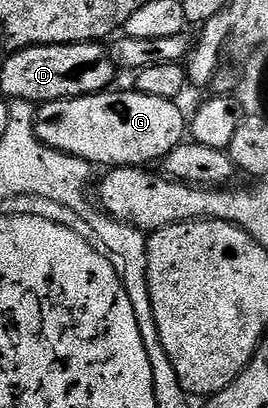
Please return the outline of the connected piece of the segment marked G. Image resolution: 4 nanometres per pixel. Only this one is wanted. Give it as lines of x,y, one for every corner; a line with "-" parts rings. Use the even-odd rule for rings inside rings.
108,89
97,95
86,95
76,99
62,99
42,104
35,112
35,132
39,139
58,151
64,151
79,159
84,159
86,163
92,165
100,163
103,169
155,165
166,159
174,147
184,142
189,123
185,115
183,119
183,111
178,107
180,104
176,100
149,97
134,89
115,90

